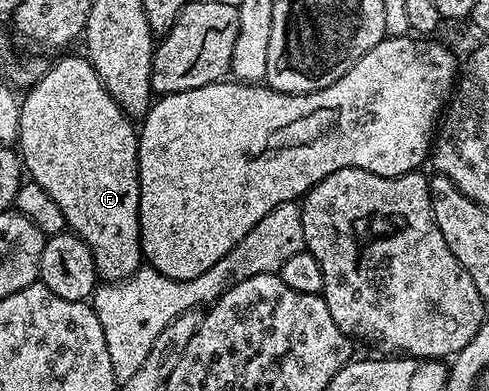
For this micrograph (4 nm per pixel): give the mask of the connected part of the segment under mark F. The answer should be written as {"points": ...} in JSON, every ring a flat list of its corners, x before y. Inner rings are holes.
{"points":[[71,55,50,64,24,95,19,105,17,151,30,182,41,185,61,205,68,228,89,245,100,280,129,278,144,262,139,240,136,124,109,97,85,57]]}

